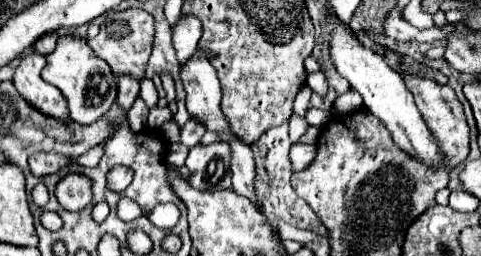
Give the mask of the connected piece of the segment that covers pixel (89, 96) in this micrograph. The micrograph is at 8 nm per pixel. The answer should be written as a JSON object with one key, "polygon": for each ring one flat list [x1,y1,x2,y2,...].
{"polygon":[[61,36,57,40,57,48,47,56,47,66,41,72,43,80,57,86,61,94,67,98,71,118,77,124,93,124,99,120,117,98,117,76,113,76,109,64,95,56,95,52,87,46,85,38,77,36]]}

